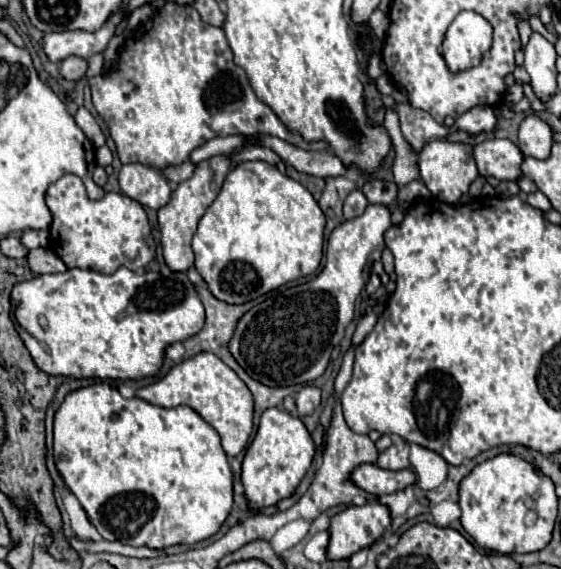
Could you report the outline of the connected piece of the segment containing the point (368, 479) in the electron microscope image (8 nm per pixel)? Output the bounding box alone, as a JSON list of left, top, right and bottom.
[351,464,415,496]

